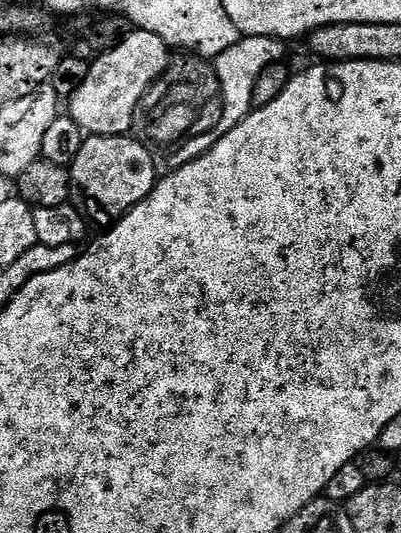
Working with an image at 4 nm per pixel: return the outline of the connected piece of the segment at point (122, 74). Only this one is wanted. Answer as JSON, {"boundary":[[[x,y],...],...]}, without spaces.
{"boundary":[[[134,29],[132,34],[111,52],[94,57],[87,78],[73,97],[68,99],[68,117],[74,118],[86,135],[128,135],[133,129],[133,117],[145,93],[164,74],[171,61],[171,48],[159,36]]]}

